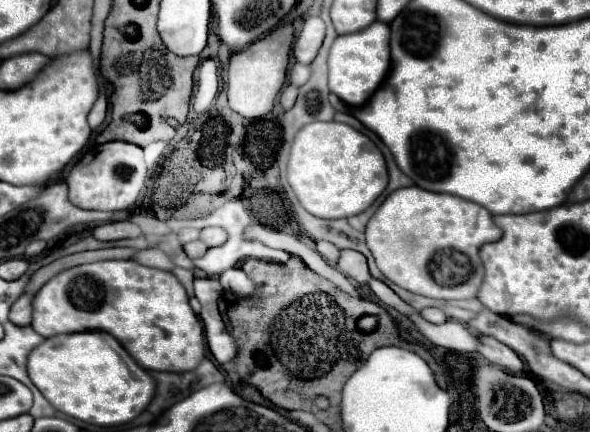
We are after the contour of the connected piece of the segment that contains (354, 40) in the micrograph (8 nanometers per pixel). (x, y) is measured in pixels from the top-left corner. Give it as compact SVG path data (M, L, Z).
M382 21L372 23L360 33L338 37L328 55L328 85L346 105L364 105L382 85L390 71L390 27Z

